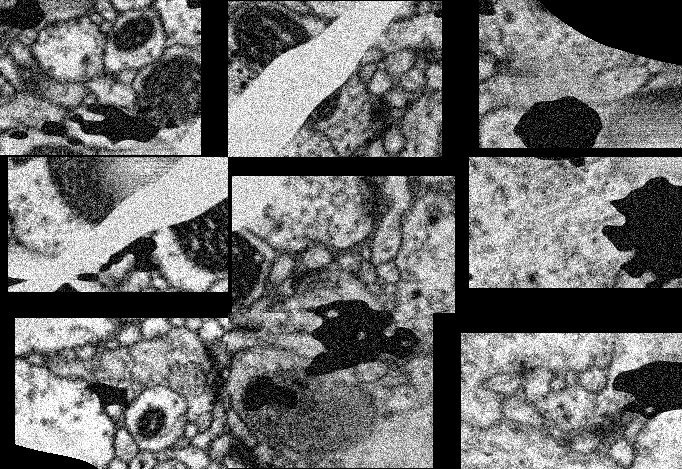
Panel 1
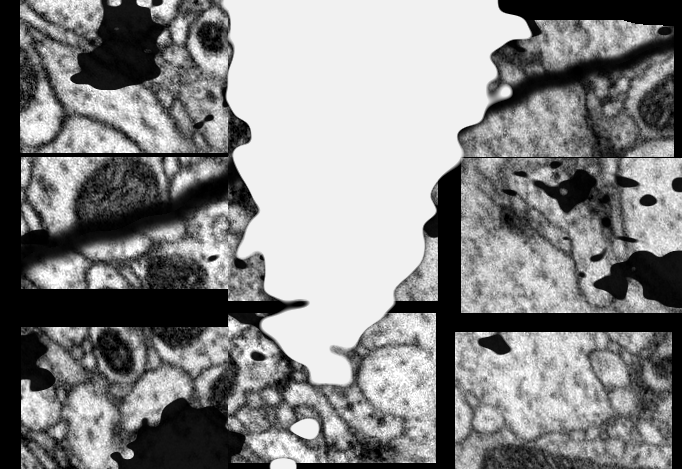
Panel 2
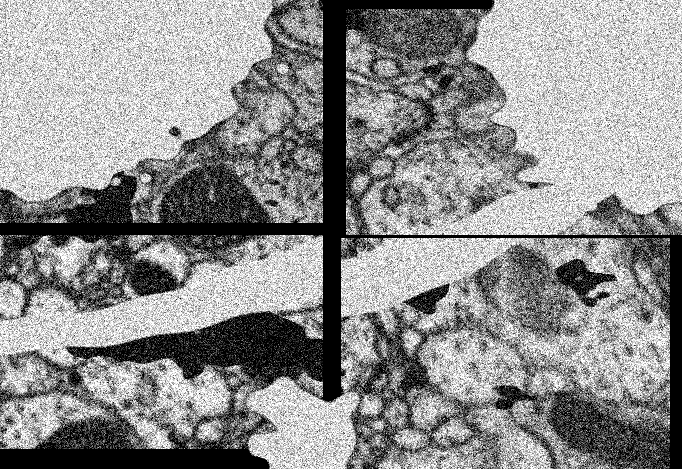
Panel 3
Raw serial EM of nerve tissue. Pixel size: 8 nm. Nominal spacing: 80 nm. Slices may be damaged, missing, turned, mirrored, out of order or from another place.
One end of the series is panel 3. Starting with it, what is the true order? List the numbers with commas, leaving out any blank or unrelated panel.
3, 1, 2

